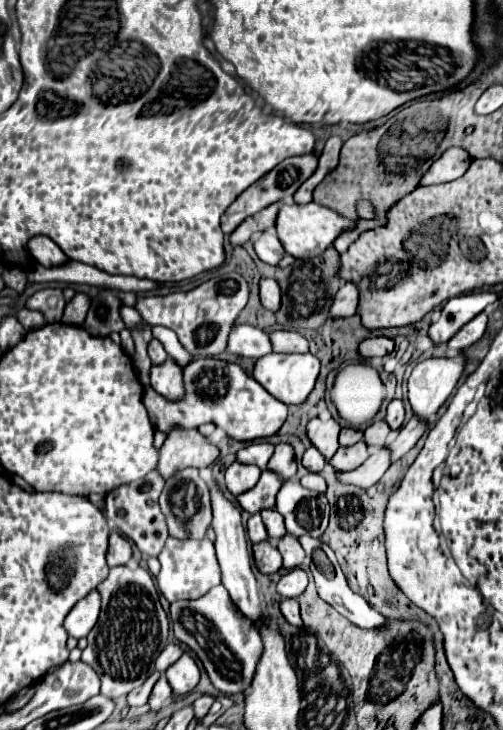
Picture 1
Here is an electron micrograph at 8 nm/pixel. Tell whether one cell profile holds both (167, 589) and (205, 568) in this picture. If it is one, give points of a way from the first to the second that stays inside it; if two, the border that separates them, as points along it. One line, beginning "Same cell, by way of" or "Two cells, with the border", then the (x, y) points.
Same cell, by way of (188, 573), (201, 573)

